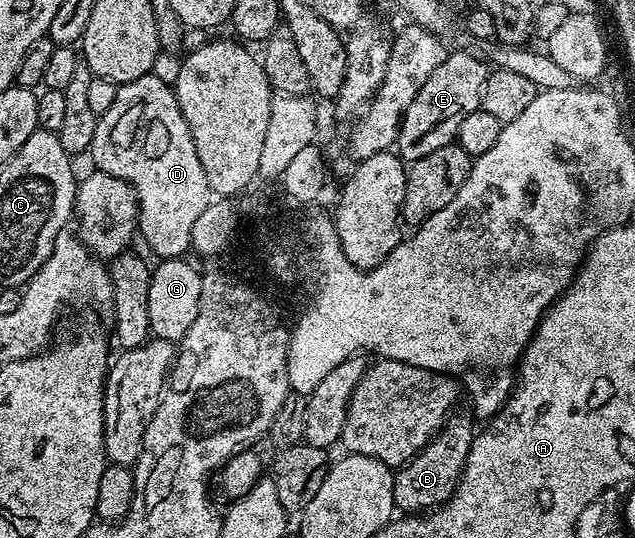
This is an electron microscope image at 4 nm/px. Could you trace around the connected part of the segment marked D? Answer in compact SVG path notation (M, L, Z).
M152 72L119 86L109 112L98 115L89 157L95 161L94 169L117 176L117 180L125 180L135 189L135 198L139 201L138 237L143 237L156 259L162 260L184 257L188 253L186 250L192 249L193 226L201 212L211 205L213 195L209 180L205 180L205 168L201 168L201 160L197 157L197 148L193 148L189 124L185 124L185 116L181 116L181 104L177 104L175 91L157 75Z

